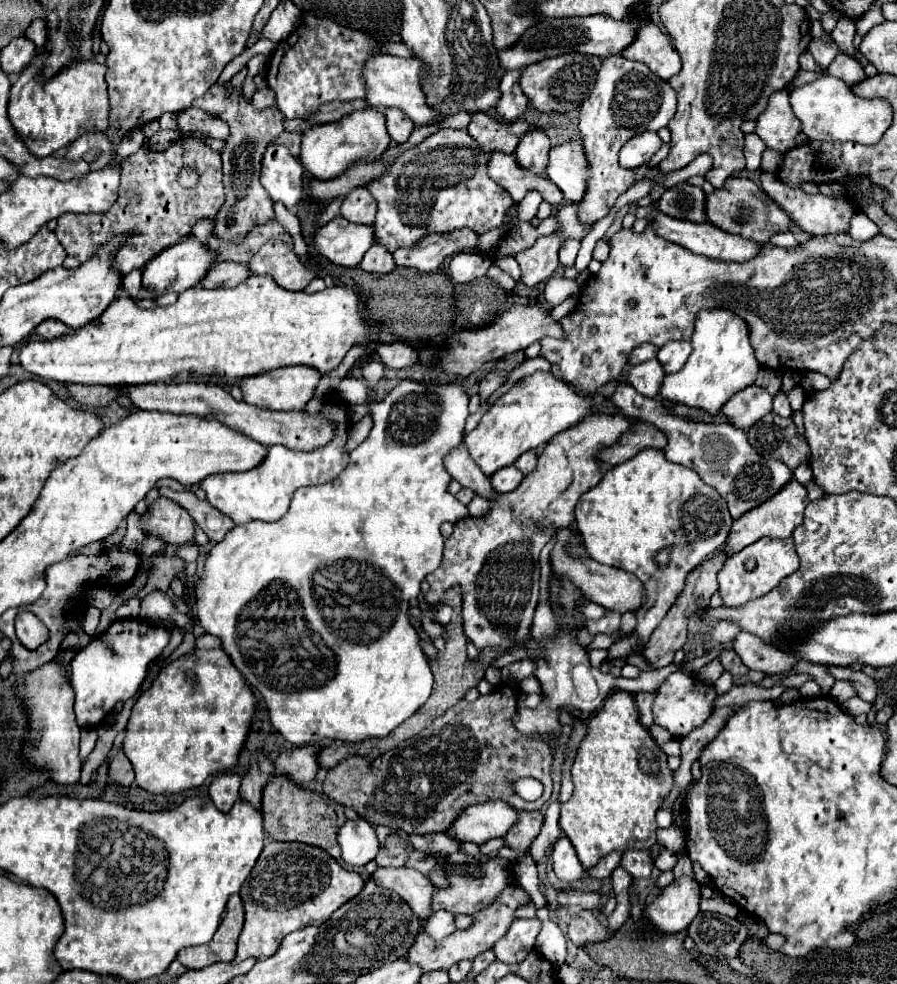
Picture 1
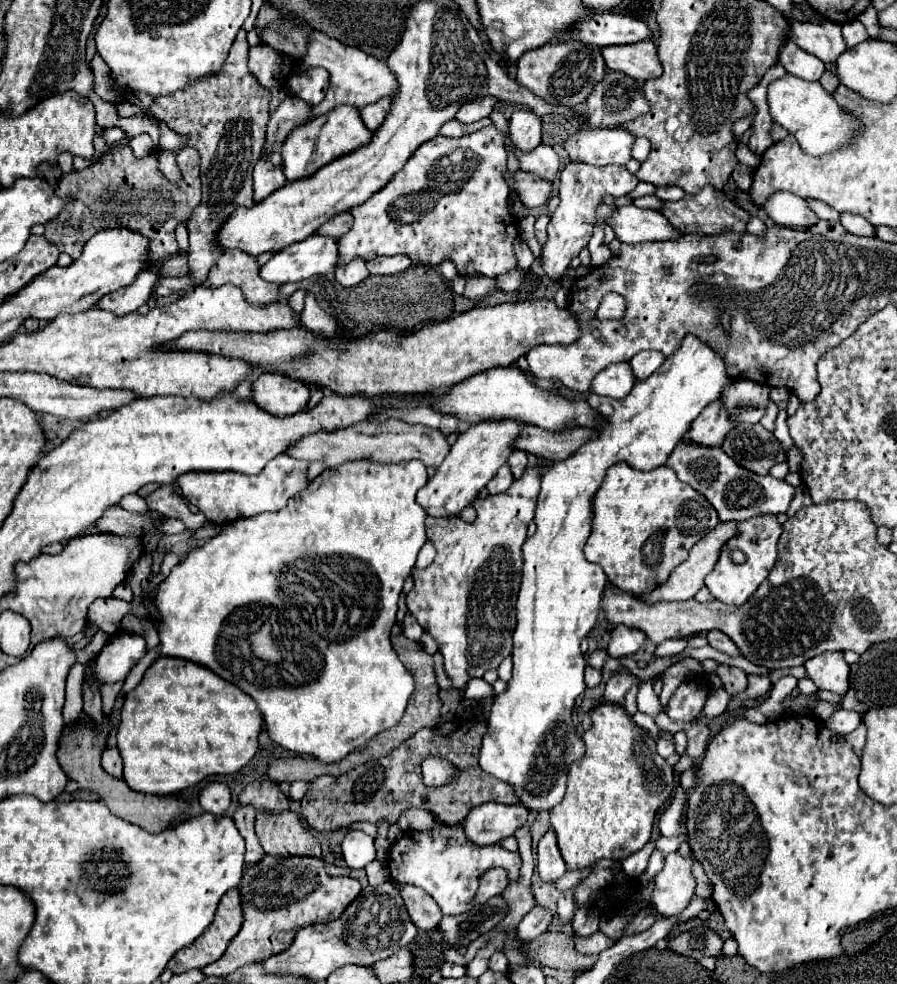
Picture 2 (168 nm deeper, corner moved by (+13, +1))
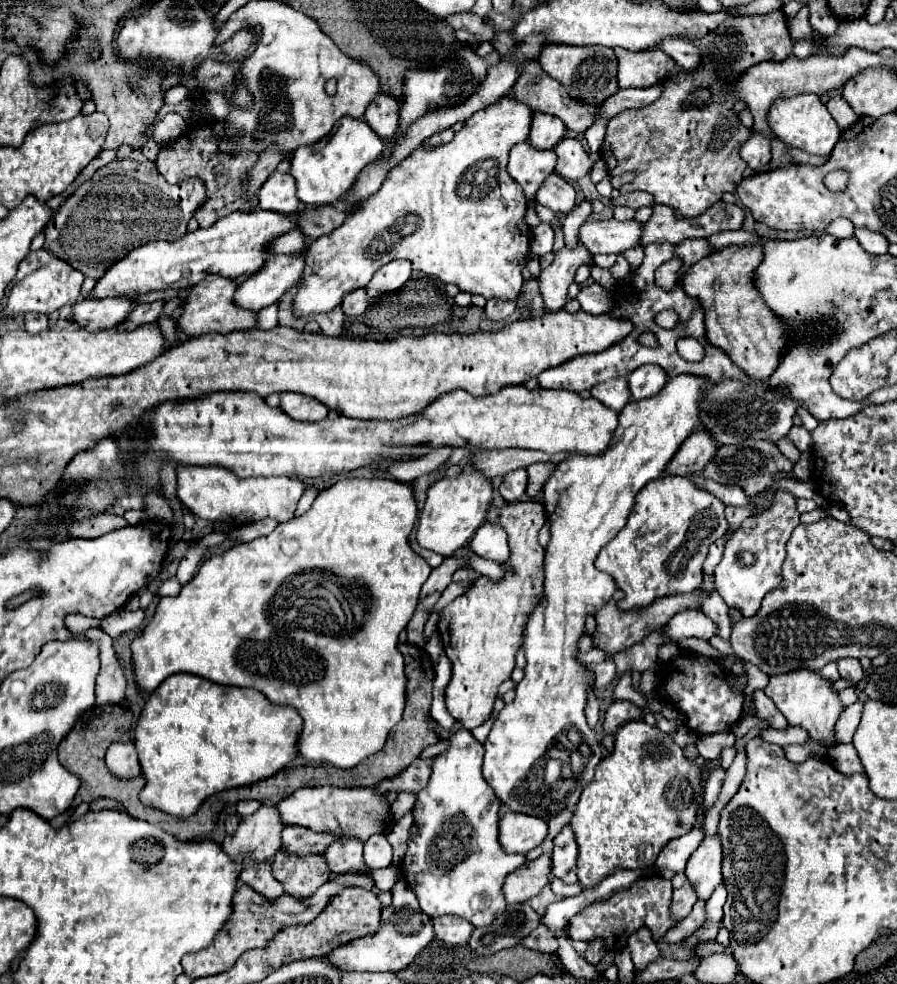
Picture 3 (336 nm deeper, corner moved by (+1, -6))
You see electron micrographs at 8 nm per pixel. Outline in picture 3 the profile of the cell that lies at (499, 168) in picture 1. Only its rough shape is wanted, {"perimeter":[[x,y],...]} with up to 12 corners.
{"perimeter":[[549,175],[535,195],[539,205],[567,215],[577,191],[557,175]]}

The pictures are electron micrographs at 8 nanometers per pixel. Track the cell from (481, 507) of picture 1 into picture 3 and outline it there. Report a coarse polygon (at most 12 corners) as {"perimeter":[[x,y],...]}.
{"perimeter":[[483,523],[471,551],[483,559],[507,563],[505,529]]}

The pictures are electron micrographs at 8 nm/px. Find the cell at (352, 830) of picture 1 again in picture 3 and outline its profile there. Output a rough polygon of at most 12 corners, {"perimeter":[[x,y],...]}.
{"perimeter":[[385,835],[365,843],[365,865],[385,869],[393,861]]}

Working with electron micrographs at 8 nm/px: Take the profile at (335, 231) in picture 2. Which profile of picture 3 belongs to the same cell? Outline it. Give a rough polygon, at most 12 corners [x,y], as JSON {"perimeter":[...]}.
{"perimeter":[[301,203],[297,227],[319,239],[341,227],[345,213],[333,205]]}

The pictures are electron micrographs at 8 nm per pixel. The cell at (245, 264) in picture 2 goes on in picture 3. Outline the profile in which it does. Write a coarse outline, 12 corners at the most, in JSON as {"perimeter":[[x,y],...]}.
{"perimeter":[[209,275],[189,289],[177,331],[197,337],[255,327],[235,307],[233,279]]}

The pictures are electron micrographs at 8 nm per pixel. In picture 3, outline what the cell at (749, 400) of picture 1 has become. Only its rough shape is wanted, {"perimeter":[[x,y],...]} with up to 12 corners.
{"perimeter":[[703,429],[685,439],[665,475],[701,473],[717,443]]}

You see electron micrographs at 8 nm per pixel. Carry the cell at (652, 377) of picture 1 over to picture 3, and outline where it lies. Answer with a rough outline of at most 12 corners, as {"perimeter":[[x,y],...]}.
{"perimeter":[[627,379],[597,383],[591,395],[615,411],[631,401]]}

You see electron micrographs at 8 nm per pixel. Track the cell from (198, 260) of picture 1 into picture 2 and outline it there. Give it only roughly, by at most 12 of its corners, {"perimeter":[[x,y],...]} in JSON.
{"perimeter":[[145,268],[133,284],[105,294],[99,306],[115,314],[135,312],[153,296],[163,276]]}

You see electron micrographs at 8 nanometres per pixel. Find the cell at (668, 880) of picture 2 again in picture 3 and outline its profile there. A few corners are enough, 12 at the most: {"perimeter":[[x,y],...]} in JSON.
{"perimeter":[[717,833],[689,857],[685,875],[699,899],[723,881]]}

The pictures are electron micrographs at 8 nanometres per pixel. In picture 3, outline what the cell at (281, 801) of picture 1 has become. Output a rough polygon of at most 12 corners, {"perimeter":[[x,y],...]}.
{"perimeter":[[279,849],[271,867],[299,901],[331,879],[323,855],[291,857]]}

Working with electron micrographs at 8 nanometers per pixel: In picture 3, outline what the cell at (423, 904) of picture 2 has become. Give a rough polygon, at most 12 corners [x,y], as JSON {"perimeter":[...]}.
{"perimeter":[[455,915],[433,919],[435,935],[449,945],[467,945],[473,925]]}

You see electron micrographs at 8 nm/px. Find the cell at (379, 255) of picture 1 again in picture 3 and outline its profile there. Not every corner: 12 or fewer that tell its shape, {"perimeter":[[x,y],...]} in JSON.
{"perimeter":[[365,289],[345,295],[341,309],[349,317],[359,317],[367,309]]}

